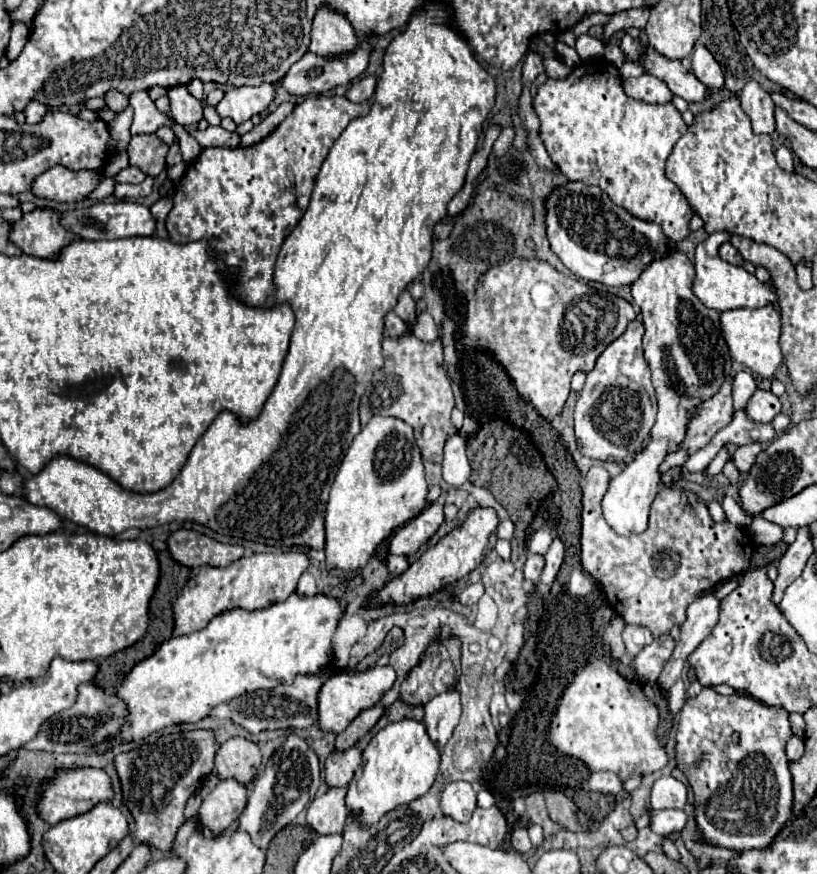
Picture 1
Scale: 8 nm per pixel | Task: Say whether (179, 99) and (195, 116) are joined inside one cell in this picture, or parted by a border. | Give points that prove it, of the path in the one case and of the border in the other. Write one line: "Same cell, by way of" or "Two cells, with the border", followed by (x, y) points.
Same cell, by way of (185, 117)

